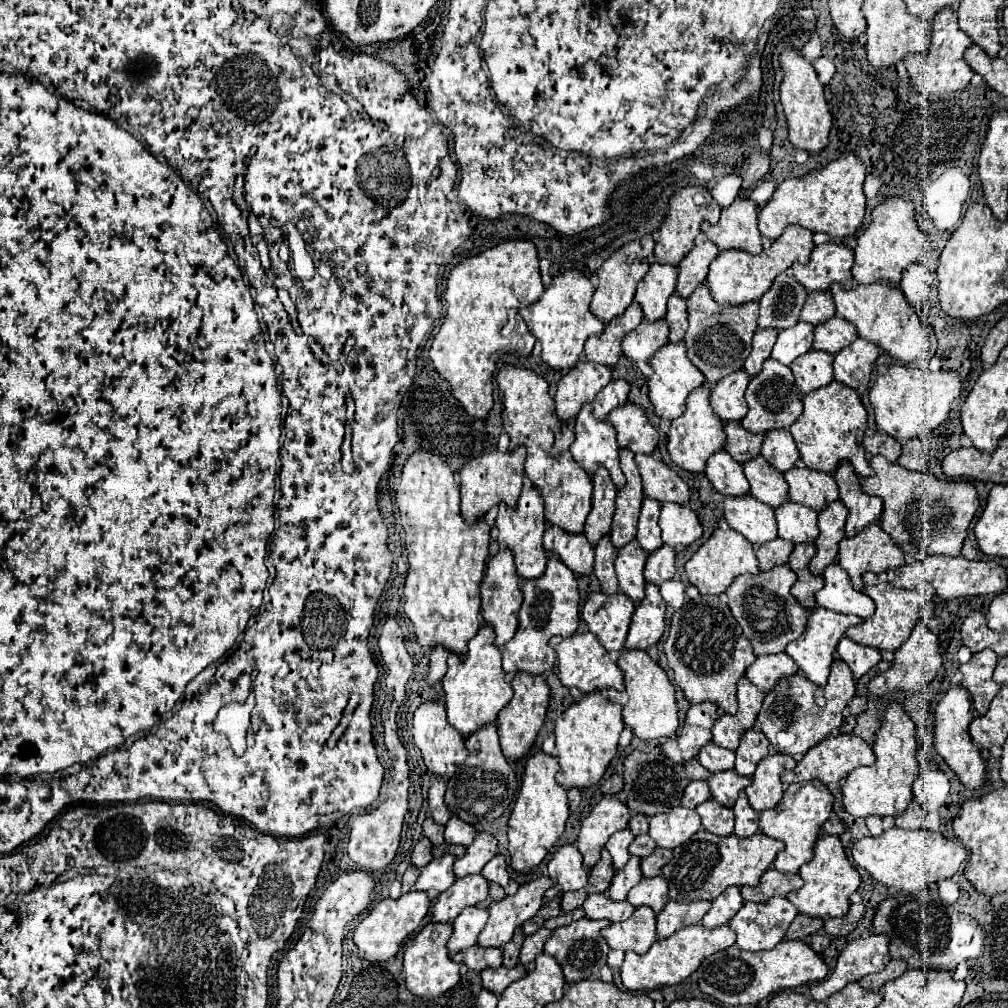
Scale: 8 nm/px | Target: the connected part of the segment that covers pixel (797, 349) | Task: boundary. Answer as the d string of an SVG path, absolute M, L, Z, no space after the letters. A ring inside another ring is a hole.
M798 322L792 328L780 330L774 350L772 350L772 358L790 366L792 360L796 360L800 354L804 354L812 348L812 330L814 330L814 326L806 324L806 322Z

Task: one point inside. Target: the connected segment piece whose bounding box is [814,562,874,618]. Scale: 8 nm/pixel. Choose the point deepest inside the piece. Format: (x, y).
(838, 594)

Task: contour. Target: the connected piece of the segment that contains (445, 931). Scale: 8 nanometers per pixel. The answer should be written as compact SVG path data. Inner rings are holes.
M430 922L418 934L404 942L404 972L406 986L412 994L422 998L436 998L446 990L454 988L460 980L460 964L448 956L446 942L452 934L452 924L446 922Z

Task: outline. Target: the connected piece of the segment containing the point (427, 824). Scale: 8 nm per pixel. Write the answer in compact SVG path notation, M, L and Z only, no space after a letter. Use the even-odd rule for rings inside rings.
M432 818L424 820L424 834L432 844L444 844L444 826L436 824Z

